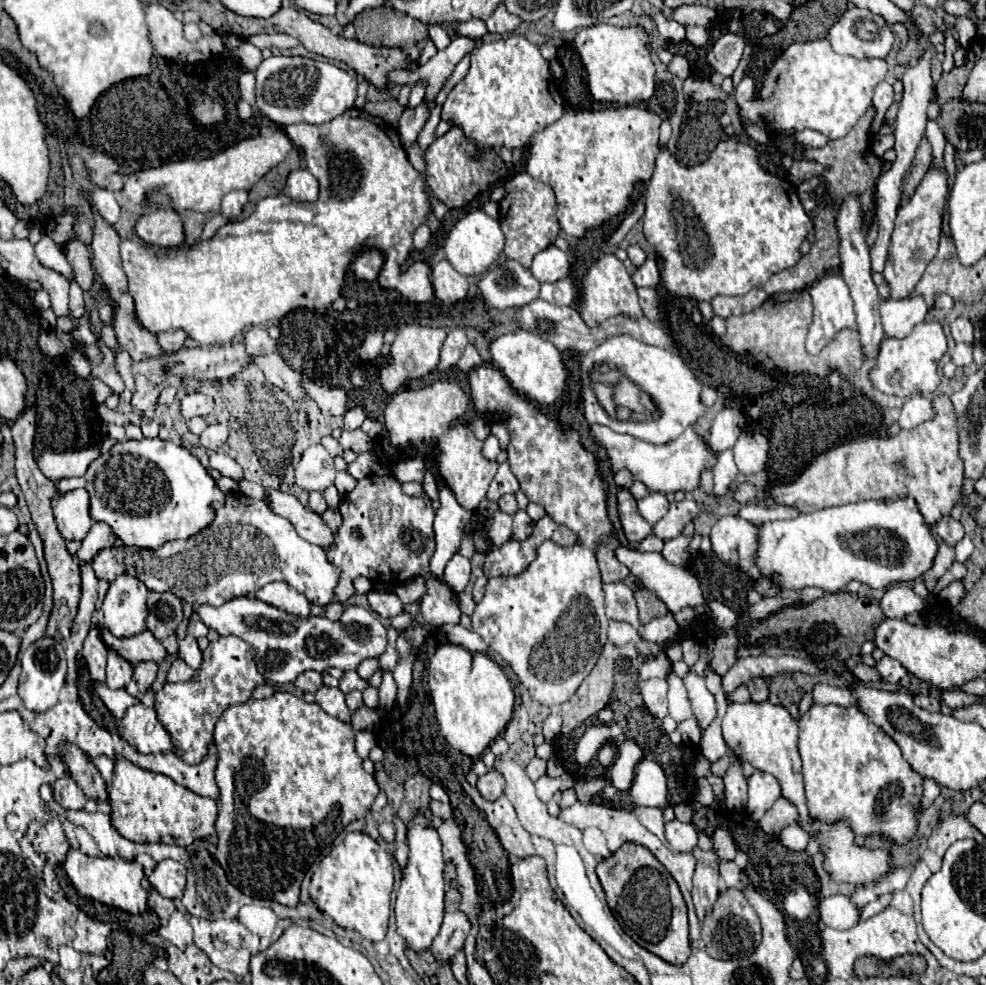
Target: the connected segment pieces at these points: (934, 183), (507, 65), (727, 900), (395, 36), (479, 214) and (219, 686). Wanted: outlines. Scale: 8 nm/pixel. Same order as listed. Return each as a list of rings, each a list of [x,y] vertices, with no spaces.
[[[930,169],[924,175],[922,183],[918,185],[910,203],[898,207],[894,233],[892,233],[890,247],[888,247],[886,269],[882,271],[884,281],[890,287],[890,299],[900,301],[900,299],[910,297],[910,293],[914,291],[916,283],[920,281],[926,265],[934,259],[934,255],[938,251],[940,231],[942,231],[942,215],[944,215],[946,195],[948,195],[946,171],[944,169]]]
[[[524,35],[490,41],[472,53],[468,75],[450,91],[442,105],[442,121],[458,125],[466,139],[478,149],[526,147],[534,133],[564,115],[564,103],[556,89],[554,75],[540,49]]]
[[[726,889],[720,893],[712,913],[702,923],[702,939],[706,943],[706,953],[714,959],[744,959],[754,953],[762,939],[760,919],[740,889]]]
[[[390,5],[366,9],[354,19],[356,39],[374,47],[414,45],[428,35],[428,27]]]
[[[482,209],[470,211],[466,217],[462,217],[442,243],[446,259],[458,273],[464,275],[482,275],[492,263],[496,263],[498,255],[502,253],[502,247],[504,247],[504,233],[500,231],[500,223],[488,217]]]
[[[220,637],[203,651],[203,663],[196,679],[184,683],[166,683],[156,693],[154,709],[184,761],[200,761],[200,757],[206,755],[208,745],[212,743],[214,723],[218,721],[222,711],[234,703],[248,701],[252,689],[266,683],[264,677],[256,671],[252,659],[254,651],[240,637]]]

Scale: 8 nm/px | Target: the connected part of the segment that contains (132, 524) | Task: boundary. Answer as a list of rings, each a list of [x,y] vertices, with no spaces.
[[[160,437],[140,439],[140,441],[122,441],[116,443],[108,453],[100,455],[88,467],[84,477],[60,479],[56,481],[58,495],[64,495],[72,489],[86,489],[90,495],[90,515],[96,521],[104,521],[122,539],[128,547],[158,549],[172,539],[188,539],[210,525],[214,517],[212,503],[224,503],[224,495],[216,487],[214,479],[200,465],[200,461],[182,445],[164,441]]]

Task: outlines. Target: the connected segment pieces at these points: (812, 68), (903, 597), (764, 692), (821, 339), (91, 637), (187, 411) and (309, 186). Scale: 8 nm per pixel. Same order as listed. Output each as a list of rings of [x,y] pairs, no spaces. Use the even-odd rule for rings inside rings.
[[[826,39],[794,43],[770,67],[756,97],[754,79],[744,77],[734,89],[734,99],[740,107],[742,121],[758,121],[758,117],[764,117],[772,129],[786,135],[814,129],[828,139],[840,139],[872,105],[872,89],[884,79],[886,71],[888,67],[884,59],[838,55]]]
[[[890,585],[884,597],[880,599],[880,607],[886,617],[898,617],[904,619],[906,615],[914,611],[924,609],[924,599],[918,597],[910,587],[906,585]]]
[[[754,677],[746,684],[750,691],[751,700],[754,702],[763,702],[768,699],[769,687],[761,677]]]
[[[826,275],[810,289],[814,319],[806,339],[808,353],[820,353],[840,331],[856,331],[856,313],[850,289],[840,275]]]
[[[92,625],[88,637],[84,639],[84,649],[82,649],[82,655],[88,663],[88,671],[92,675],[92,679],[96,683],[104,683],[106,675],[104,675],[104,669],[106,669],[106,655],[108,655],[108,647],[102,643],[100,639],[100,633],[96,629],[96,625]]]
[[[190,393],[182,399],[182,415],[184,419],[192,417],[208,417],[214,413],[214,399],[204,393]]]
[[[296,169],[288,175],[284,195],[294,201],[314,201],[318,197],[318,181],[308,169]]]

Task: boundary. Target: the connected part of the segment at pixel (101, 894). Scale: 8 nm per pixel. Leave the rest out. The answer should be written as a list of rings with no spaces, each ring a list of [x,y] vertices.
[[[70,849],[64,861],[64,871],[68,873],[72,885],[82,897],[94,899],[98,903],[104,903],[108,907],[122,909],[126,913],[138,915],[148,909],[148,891],[142,889],[142,879],[144,871],[142,865],[134,861],[124,861],[124,859],[100,859],[100,857],[88,857],[78,849]]]

